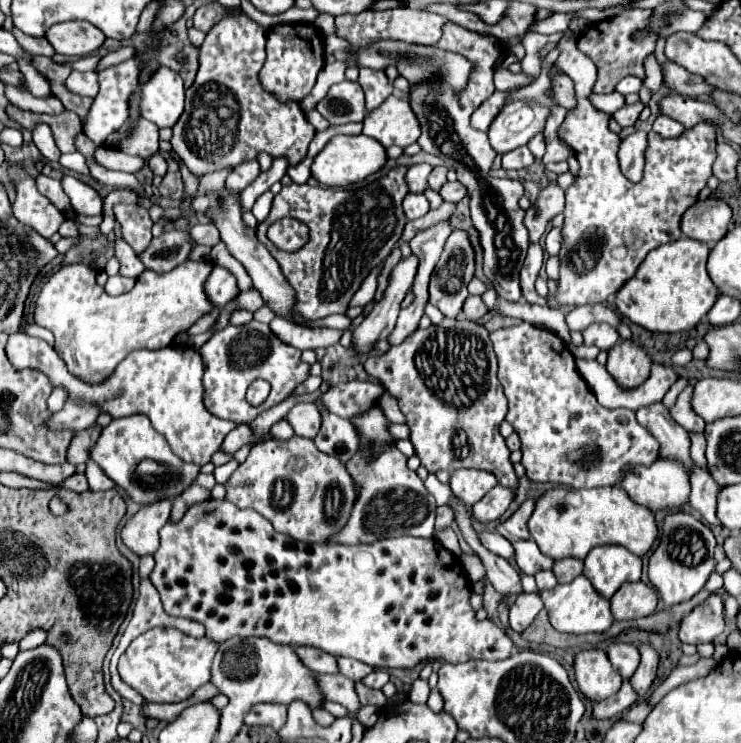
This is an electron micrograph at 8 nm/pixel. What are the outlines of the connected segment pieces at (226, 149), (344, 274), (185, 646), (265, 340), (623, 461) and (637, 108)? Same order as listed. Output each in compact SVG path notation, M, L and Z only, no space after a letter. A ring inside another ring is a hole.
M241 6L225 14L205 36L205 42L199 50L199 72L193 86L187 90L185 112L179 122L173 126L171 146L173 152L187 164L189 172L197 178L223 170L235 168L241 162L255 160L259 152L269 152L271 158L287 158L289 166L299 164L307 156L309 142L315 136L315 128L305 118L301 106L293 100L281 102L275 94L267 92L259 82L259 70L265 62L265 28L253 22Z
M397 166L381 176L381 180L359 190L329 190L309 184L291 184L283 186L273 198L269 216L257 226L257 240L265 244L271 256L279 262L285 278L293 284L301 316L319 320L329 314L343 314L363 278L391 254L407 222L401 208L407 194L407 184L403 180L405 172L407 168ZM285 216L297 218L311 228L311 240L307 246L293 254L281 252L265 236L271 220L275 222Z
M153 628L123 652L119 658L119 676L129 686L141 692L147 702L183 702L193 696L197 688L211 682L211 662L219 642L203 638L191 638L175 628Z
M251 320L245 326L227 326L225 330L215 332L199 348L199 354L205 364L203 400L205 400L207 410L219 418L225 418L237 424L249 424L257 414L279 404L309 376L309 364L301 362L301 350L283 344L269 330L267 324L261 324L257 320ZM255 378L263 378L271 384L269 398L259 406L251 406L245 400L247 386Z
M521 322L511 328L495 330L491 334L491 342L499 360L497 376L509 400L509 412L505 420L515 428L521 440L521 464L525 466L529 480L563 484L575 490L617 486L633 466L649 466L661 458L661 450L655 438L645 428L641 428L633 410L607 410L597 402L595 394L581 378L573 354L555 332ZM553 346L561 346L561 352L557 352Z
M641 102L631 104L631 106L623 106L621 110L617 110L617 112L613 114L613 118L615 118L615 122L619 122L623 128L625 128L625 126L633 126L633 124L637 122L637 118L639 118L639 114L641 114L643 108L645 108L645 106L643 106Z

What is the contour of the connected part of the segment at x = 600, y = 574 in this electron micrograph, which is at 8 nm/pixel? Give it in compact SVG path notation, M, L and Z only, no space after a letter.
M595 546L583 562L583 576L605 598L611 598L623 582L637 582L641 578L641 558L621 546Z

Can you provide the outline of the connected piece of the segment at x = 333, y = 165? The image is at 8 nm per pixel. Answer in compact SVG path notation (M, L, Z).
M359 134L359 136L335 136L315 156L313 166L311 166L311 174L323 186L329 186L329 188L341 186L343 188L343 186L365 180L369 174L379 172L385 166L385 162L387 162L387 152L375 138L369 138L363 134Z

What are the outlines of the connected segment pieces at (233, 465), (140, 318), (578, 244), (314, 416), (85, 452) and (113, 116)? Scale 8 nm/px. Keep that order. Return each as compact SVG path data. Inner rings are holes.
M232 459L224 465L216 467L213 473L216 482L218 484L224 485L225 482L227 482L229 479L229 476L231 476L231 474L238 468L238 466L239 463L235 459Z
M187 260L181 266L175 266L169 270L169 274L157 274L153 270L145 270L131 292L121 296L109 296L105 290L95 282L95 272L77 262L77 264L63 264L59 270L55 270L43 284L37 302L33 320L39 326L45 326L55 336L55 352L61 356L61 360L67 364L69 372L89 384L99 384L105 378L113 374L117 364L133 350L147 348L147 350L159 350L171 344L171 340L187 330L191 324L195 324L199 318L215 310L215 306L209 302L205 294L205 280L211 274L213 264L211 262L193 262Z
M565 30L563 38L557 42L557 50L557 66L575 82L577 94L577 106L567 112L557 136L575 150L581 170L579 178L565 192L567 202L557 294L547 298L551 308L605 302L635 276L639 264L651 250L679 240L683 236L679 228L681 216L697 200L707 178L713 176L711 166L717 156L713 122L699 122L693 128L685 128L681 138L661 138L651 130L645 150L645 174L641 182L629 182L621 174L617 162L619 136L609 130L609 116L593 108L587 98L597 78L595 64L579 52L573 30Z
M307 402L295 404L287 412L285 420L291 424L295 434L301 436L301 438L315 438L319 428L321 428L321 414L319 414L317 406L315 404L307 404Z
M91 426L79 434L75 434L71 438L71 444L67 448L67 462L69 464L85 464L89 460L89 448L91 448L91 442L95 442L95 438L99 436L99 430L97 426Z
M127 60L127 62L121 62L115 68L107 68L107 70L99 72L101 90L99 90L91 110L89 110L89 118L87 118L87 124L85 124L85 134L95 146L103 146L107 136L117 132L125 124L129 98L135 92L137 82L139 82L139 64L137 64L137 60Z

